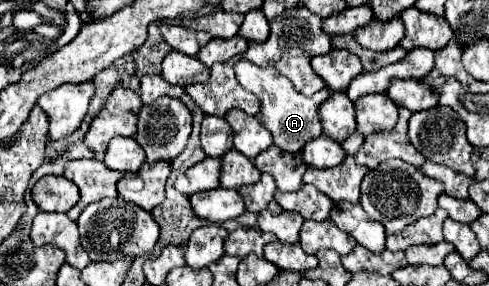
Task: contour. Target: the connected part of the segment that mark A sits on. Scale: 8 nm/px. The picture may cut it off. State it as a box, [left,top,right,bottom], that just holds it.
[235,60,331,152]

